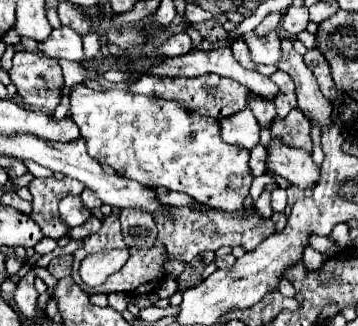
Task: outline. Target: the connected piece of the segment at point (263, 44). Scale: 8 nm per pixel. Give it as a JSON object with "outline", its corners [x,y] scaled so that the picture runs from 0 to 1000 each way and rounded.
{"outline":[[[687,98],[670,104],[670,117],[687,129],[698,178],[715,196],[771,196],[788,172],[782,117],[771,98],[749,98],[743,110],[721,110],[715,98]]]}

